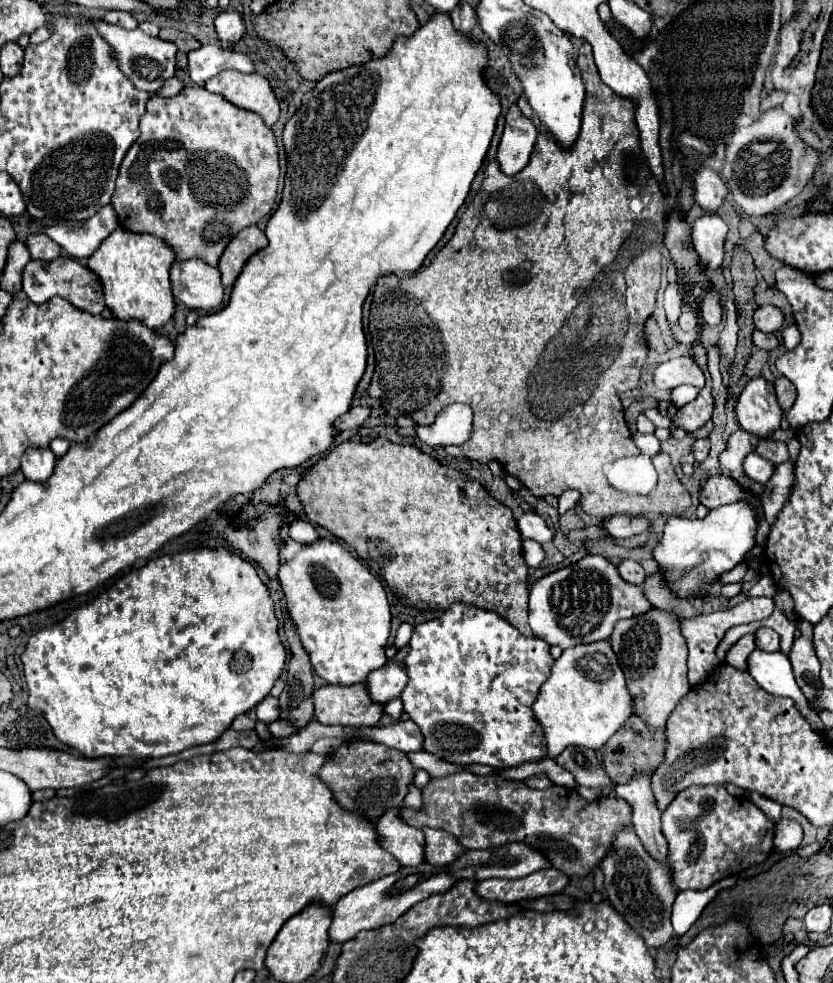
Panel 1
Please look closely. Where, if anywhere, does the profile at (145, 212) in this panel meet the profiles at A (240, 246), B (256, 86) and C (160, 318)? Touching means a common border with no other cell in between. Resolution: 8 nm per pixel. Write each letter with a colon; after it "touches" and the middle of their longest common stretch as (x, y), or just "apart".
A: touches (232, 238)
B: touches (237, 105)
C: touches (153, 236)

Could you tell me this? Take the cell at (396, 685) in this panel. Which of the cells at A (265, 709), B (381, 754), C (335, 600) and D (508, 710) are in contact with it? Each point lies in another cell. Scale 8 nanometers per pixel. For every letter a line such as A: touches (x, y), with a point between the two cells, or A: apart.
A: apart
B: apart
C: touches (373, 671)
D: touches (407, 677)

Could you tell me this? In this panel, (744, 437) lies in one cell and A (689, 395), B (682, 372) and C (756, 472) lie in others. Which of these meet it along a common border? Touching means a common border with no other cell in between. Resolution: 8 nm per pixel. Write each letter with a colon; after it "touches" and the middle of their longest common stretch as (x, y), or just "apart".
A: apart
B: apart
C: touches (745, 473)

